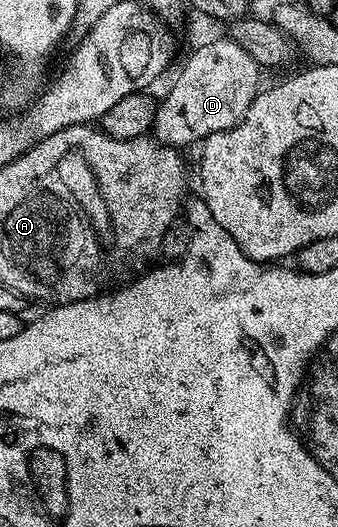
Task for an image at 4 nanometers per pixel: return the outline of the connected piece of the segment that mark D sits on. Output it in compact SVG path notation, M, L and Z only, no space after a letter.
M218 38L193 51L173 87L157 106L151 133L160 146L182 149L233 127L245 115L260 88L257 62L232 38Z

